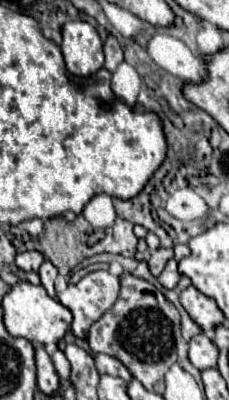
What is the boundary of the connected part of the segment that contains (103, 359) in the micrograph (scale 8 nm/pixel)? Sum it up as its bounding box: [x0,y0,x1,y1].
[95,353,133,383]

